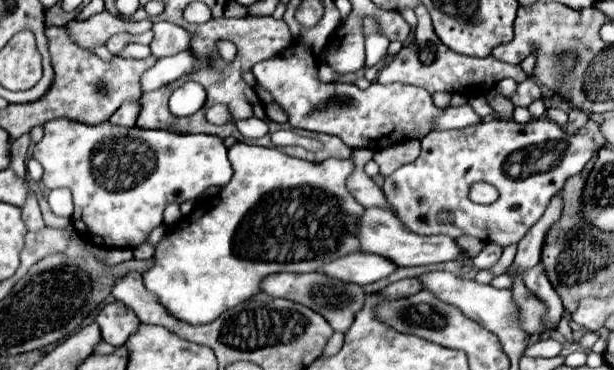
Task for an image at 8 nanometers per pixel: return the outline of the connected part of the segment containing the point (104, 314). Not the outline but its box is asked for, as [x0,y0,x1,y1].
[95,302,141,346]

